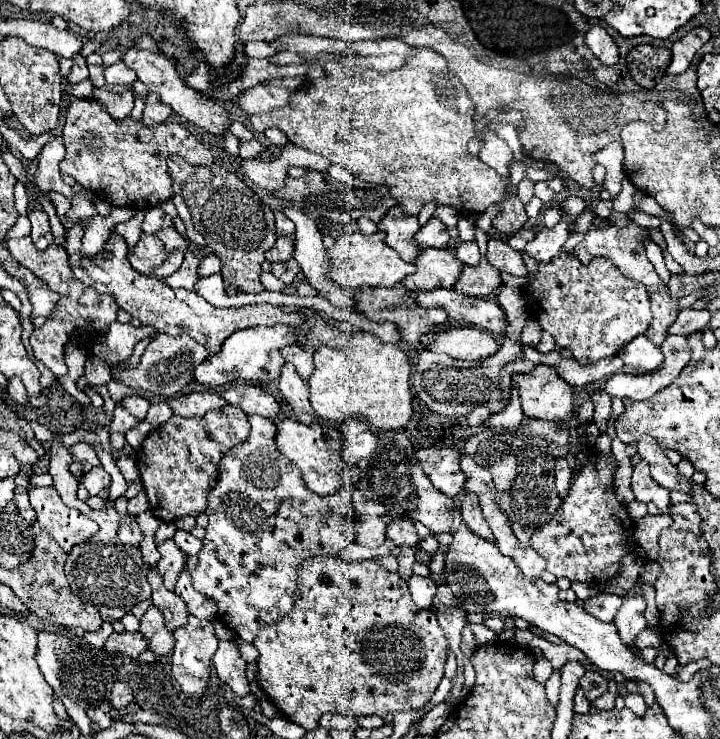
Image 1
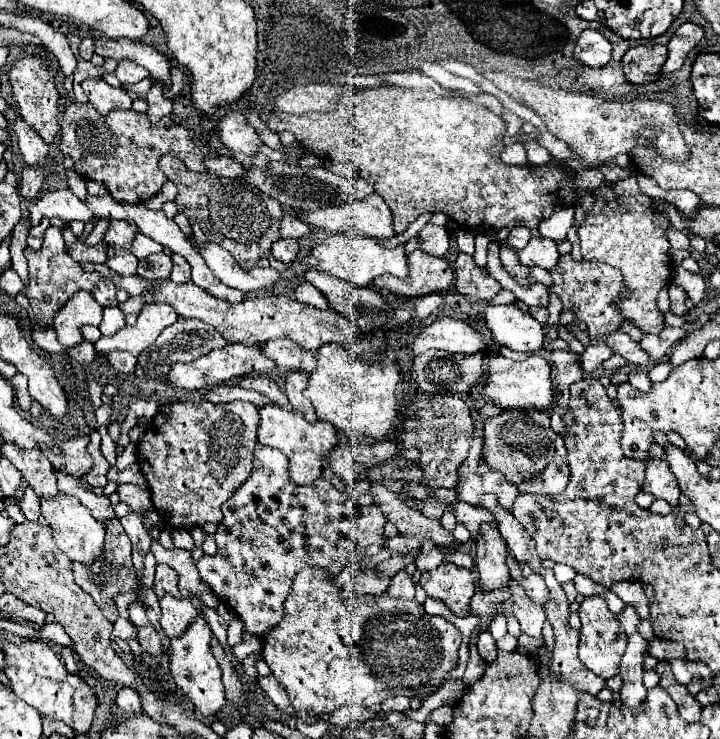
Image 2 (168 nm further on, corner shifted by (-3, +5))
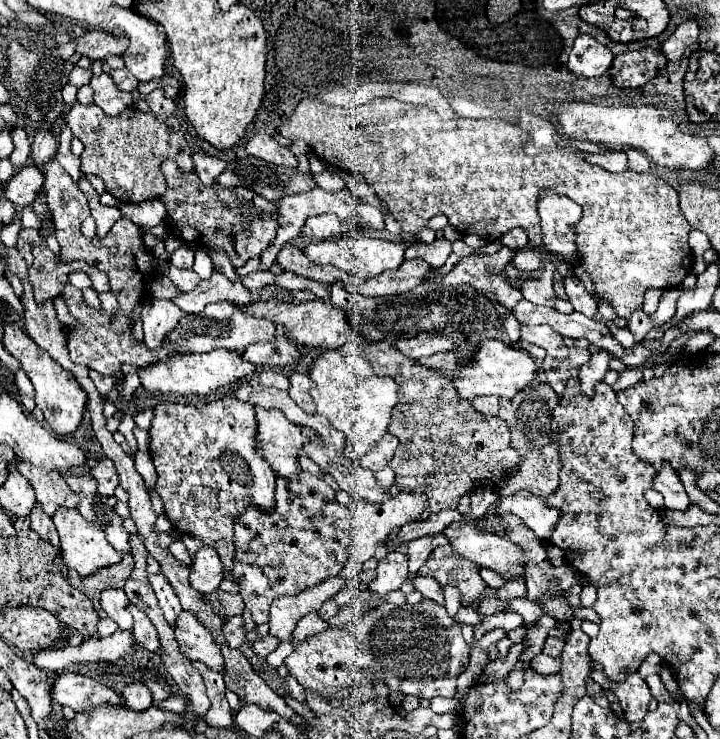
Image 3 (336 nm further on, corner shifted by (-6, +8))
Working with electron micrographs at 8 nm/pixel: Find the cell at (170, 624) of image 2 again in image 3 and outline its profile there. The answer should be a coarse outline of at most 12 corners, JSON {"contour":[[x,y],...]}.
{"contour":[[182,611],[174,633],[188,659],[224,669],[220,647],[194,613]]}

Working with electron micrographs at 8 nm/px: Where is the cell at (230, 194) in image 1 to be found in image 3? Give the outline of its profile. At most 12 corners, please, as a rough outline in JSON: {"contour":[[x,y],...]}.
{"contour":[[174,161],[160,171],[172,233],[260,257],[278,231],[274,203],[244,187],[206,187]]}

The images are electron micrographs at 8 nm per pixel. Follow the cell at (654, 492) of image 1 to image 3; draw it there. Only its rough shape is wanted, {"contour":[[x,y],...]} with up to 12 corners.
{"contour":[[662,465],[652,487],[668,509],[686,511],[690,499],[678,473]]}

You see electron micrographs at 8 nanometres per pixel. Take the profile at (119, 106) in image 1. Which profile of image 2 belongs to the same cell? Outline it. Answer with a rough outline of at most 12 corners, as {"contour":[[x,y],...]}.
{"contour":[[85,80],[83,92],[101,114],[129,110],[131,96],[105,80]]}

